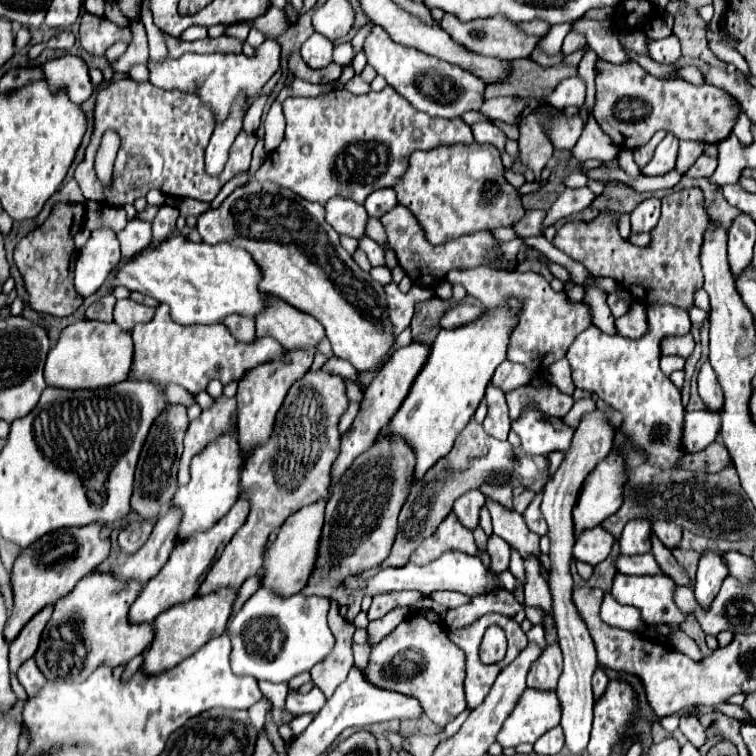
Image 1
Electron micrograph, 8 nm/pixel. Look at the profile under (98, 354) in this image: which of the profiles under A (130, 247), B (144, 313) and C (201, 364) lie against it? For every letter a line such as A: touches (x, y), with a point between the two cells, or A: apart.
A: apart
B: touches (120, 327)
C: touches (132, 355)

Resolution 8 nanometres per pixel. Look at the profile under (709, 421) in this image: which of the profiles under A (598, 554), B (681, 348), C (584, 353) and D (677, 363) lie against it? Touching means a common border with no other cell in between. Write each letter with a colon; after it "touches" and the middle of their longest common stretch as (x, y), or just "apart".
A: apart
B: apart
C: touches (680, 435)
D: apart

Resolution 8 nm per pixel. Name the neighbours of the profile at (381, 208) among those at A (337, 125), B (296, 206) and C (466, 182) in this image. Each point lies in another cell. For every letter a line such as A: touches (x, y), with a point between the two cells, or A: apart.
A: touches (374, 191)
B: apart
C: touches (395, 195)

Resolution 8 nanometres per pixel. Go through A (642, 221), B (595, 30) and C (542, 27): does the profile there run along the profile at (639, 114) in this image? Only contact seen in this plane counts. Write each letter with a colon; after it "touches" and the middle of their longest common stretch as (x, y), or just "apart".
A: apart
B: touches (611, 62)
C: apart

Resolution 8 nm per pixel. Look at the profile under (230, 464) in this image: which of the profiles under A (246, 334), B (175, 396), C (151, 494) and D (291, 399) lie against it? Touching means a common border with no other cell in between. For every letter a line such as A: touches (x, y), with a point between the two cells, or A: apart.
A: apart
B: apart
C: touches (173, 496)
D: touches (240, 472)

